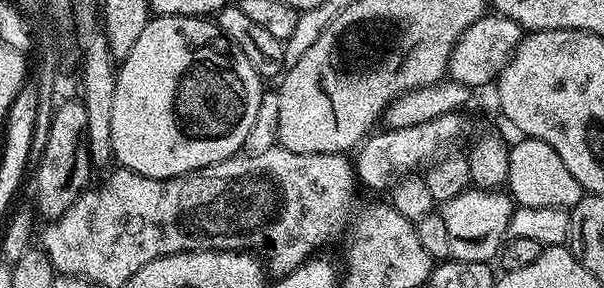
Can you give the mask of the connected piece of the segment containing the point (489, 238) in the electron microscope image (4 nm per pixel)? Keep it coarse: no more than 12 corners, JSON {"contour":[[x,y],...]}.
{"contour":[[469,187],[439,206],[458,261],[491,262],[514,202]]}

